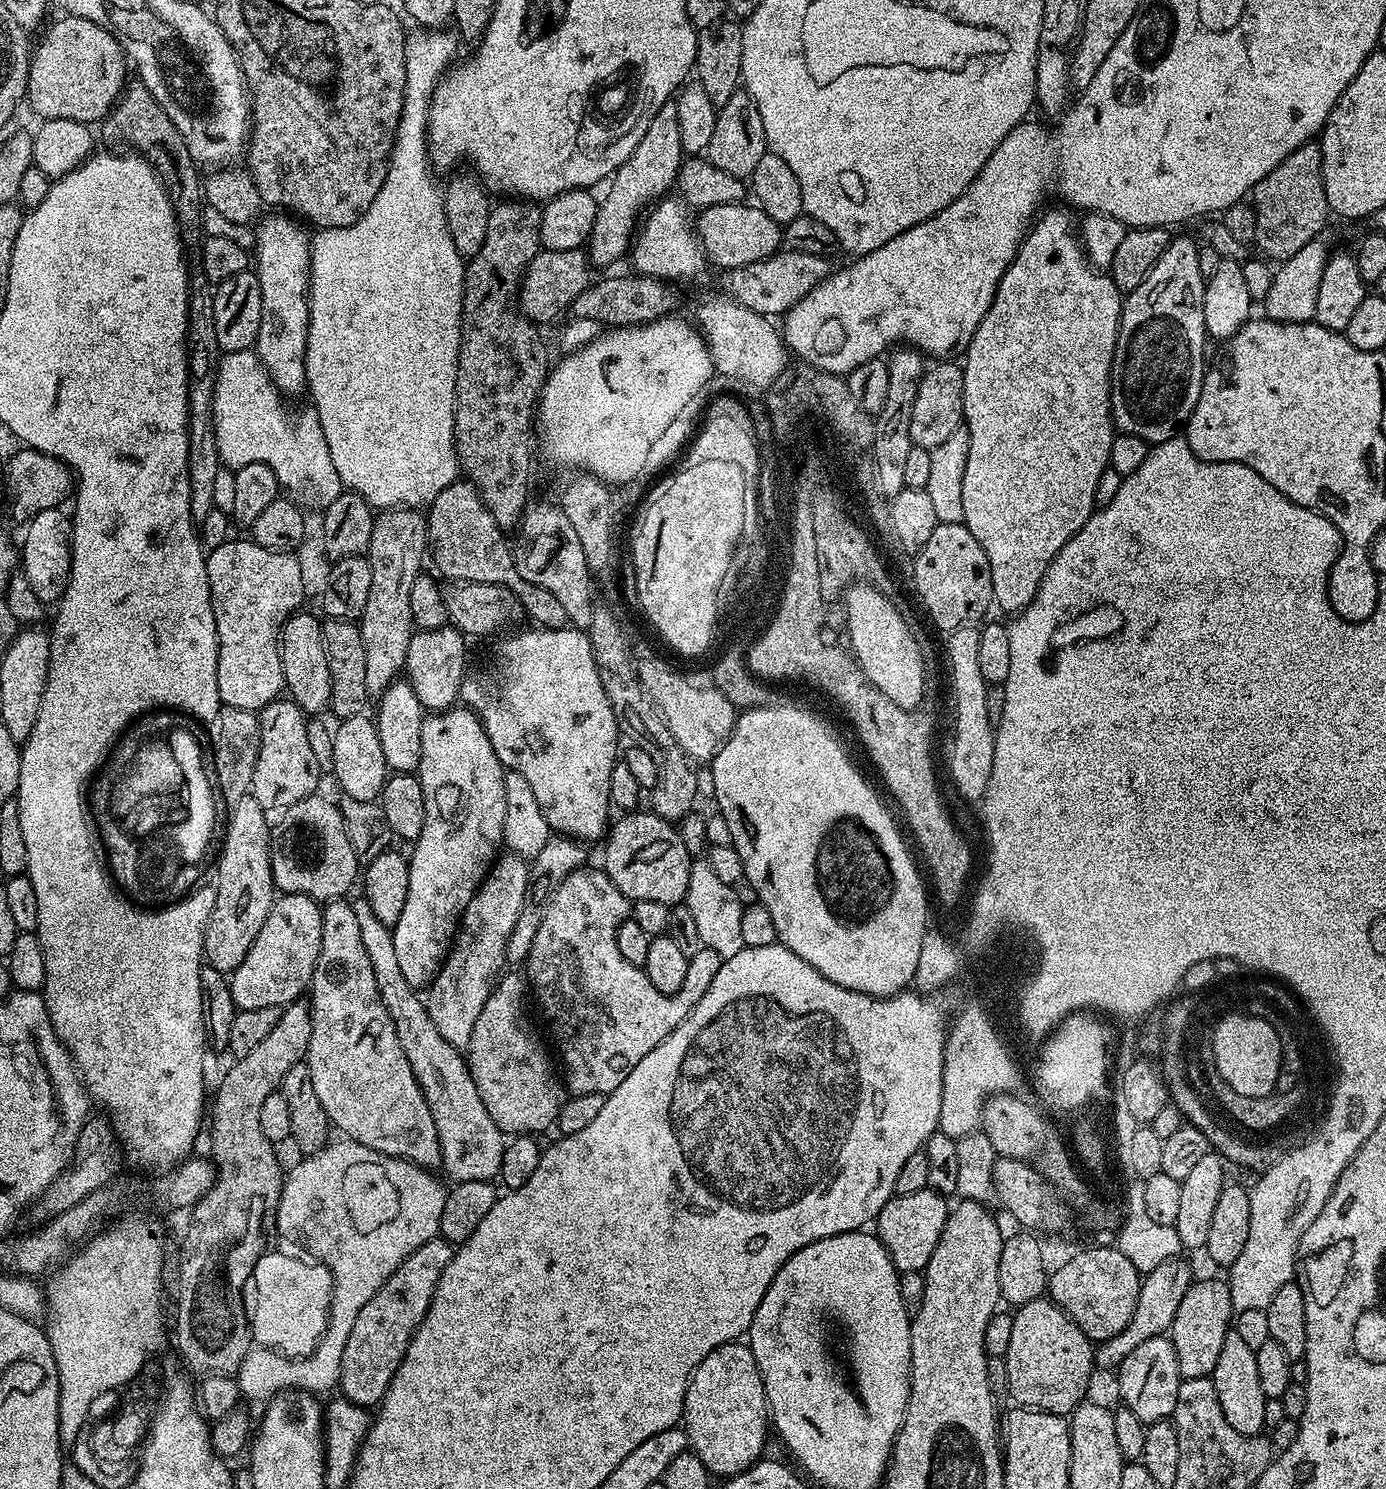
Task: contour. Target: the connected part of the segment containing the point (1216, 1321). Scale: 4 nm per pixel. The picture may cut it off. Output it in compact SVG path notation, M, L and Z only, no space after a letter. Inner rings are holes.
M1199 1280L1189 1284L1186 1294L1182 1294L1182 1302L1178 1302L1178 1312L1174 1314L1170 1329L1176 1370L1184 1380L1211 1377L1214 1362L1218 1360L1218 1350L1222 1350L1222 1342L1230 1331L1230 1317L1234 1312L1228 1297L1227 1283Z

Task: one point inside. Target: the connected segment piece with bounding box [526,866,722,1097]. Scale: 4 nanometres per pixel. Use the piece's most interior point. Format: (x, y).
(605, 1016)

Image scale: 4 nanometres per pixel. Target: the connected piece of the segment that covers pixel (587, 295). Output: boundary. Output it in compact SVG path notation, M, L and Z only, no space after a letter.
M631 275L612 276L609 280L597 279L589 284L578 298L574 298L570 306L571 315L578 319L597 320L604 326L646 326L673 311L676 292L669 281L657 280L654 276Z

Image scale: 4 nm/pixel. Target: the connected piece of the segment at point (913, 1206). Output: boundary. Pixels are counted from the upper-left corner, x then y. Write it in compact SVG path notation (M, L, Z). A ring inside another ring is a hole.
M923 1190L905 1196L893 1195L882 1206L874 1221L874 1235L890 1254L897 1272L923 1272L942 1238L950 1211L948 1203L940 1193Z

